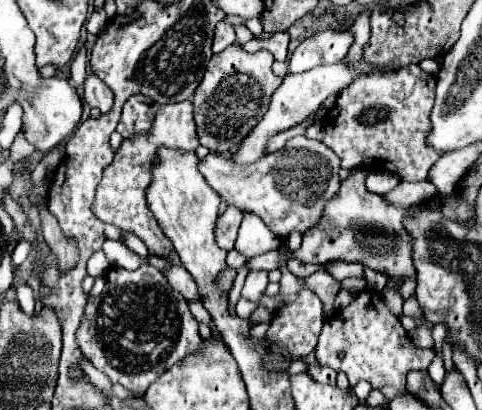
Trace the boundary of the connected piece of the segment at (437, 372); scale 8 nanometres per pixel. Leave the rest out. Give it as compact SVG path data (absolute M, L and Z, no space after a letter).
M434 350L434 360L432 360L432 364L428 366L428 374L430 374L430 378L440 386L442 384L442 378L444 378L444 358Z

